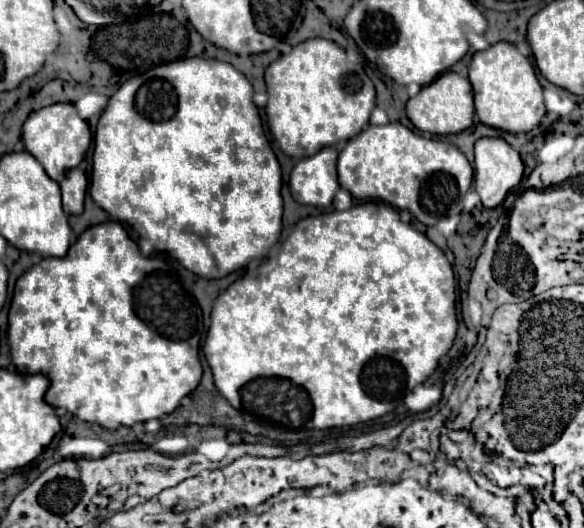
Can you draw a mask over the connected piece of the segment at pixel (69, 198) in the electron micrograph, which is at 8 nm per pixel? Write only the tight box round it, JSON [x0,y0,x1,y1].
[60,168,88,214]

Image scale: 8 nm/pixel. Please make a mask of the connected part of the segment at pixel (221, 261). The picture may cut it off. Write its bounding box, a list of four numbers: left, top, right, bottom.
[90,58,283,278]

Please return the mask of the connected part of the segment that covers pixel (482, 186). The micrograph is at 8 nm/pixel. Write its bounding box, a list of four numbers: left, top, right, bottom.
[474,138,524,208]

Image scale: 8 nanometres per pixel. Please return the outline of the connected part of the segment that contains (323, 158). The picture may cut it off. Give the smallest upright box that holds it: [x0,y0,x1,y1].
[290,146,340,206]

